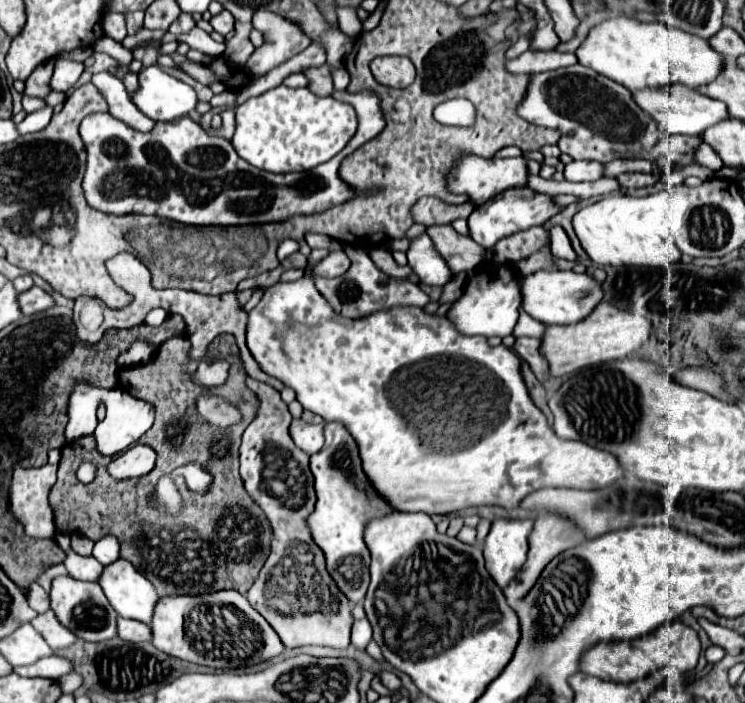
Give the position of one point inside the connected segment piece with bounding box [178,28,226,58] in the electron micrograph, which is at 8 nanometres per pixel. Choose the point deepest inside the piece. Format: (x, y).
(196, 38)

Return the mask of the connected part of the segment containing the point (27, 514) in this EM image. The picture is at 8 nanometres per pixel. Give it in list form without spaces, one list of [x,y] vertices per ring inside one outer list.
[[[54,464],[14,470],[10,504],[14,504],[14,514],[24,524],[24,530],[30,538],[54,538],[48,490],[56,482],[56,470],[58,466]]]

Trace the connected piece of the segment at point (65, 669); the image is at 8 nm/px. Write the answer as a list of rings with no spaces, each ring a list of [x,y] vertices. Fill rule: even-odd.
[[[50,656],[50,658],[42,658],[36,664],[30,666],[18,666],[16,674],[20,676],[40,676],[40,678],[50,678],[56,680],[64,674],[68,674],[72,670],[72,664],[68,660],[64,660],[62,656]]]

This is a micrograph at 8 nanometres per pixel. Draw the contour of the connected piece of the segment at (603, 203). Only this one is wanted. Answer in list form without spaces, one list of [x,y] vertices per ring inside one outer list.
[[[683,183],[673,188],[662,190],[662,192],[658,192],[658,194],[644,196],[644,198],[628,196],[628,194],[608,194],[608,196],[604,196],[602,200],[598,200],[598,202],[594,202],[594,204],[588,204],[588,206],[584,206],[584,208],[580,208],[580,210],[576,212],[576,216],[574,216],[574,232],[576,232],[576,236],[578,236],[578,240],[580,240],[580,244],[582,244],[582,248],[584,248],[586,254],[590,256],[590,260],[592,260],[594,264],[598,264],[598,266],[652,266],[652,268],[658,268],[658,266],[674,264],[674,262],[680,260],[680,250],[678,250],[678,246],[676,246],[676,242],[674,242],[674,238],[672,238],[672,234],[670,234],[670,230],[672,229],[671,225],[676,223],[684,224],[686,212],[688,212],[688,206],[690,206],[690,202],[688,202],[690,188],[696,187],[688,187]]]

